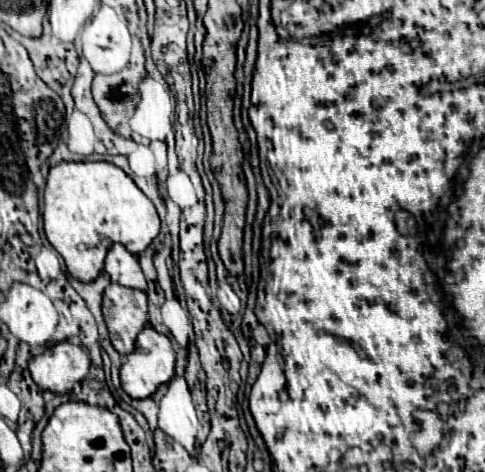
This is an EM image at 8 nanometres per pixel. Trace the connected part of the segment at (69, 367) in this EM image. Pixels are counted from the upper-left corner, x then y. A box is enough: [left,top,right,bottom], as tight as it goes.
[28,342,90,394]

